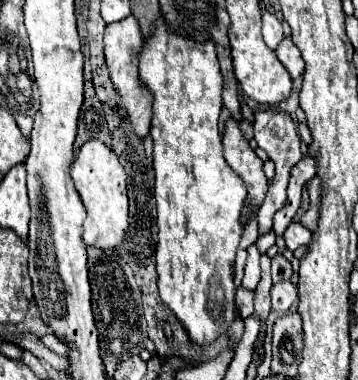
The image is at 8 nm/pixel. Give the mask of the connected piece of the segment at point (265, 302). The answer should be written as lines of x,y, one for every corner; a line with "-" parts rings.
264,254
260,258
262,264
262,280
256,288
256,300
254,300
254,312
260,320
268,318
270,314
270,288
272,288
272,274
270,274
270,258

